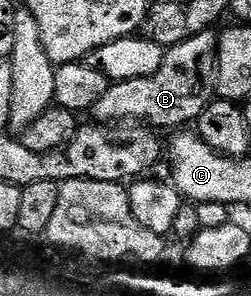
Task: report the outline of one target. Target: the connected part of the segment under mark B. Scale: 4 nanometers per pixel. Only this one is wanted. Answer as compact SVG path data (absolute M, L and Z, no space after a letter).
M215 31L186 38L186 42L165 51L158 74L150 74L150 78L130 78L126 82L109 83L106 94L102 94L102 98L98 98L90 109L91 119L101 124L139 122L156 130L180 130L199 120L202 110L206 110L216 96L217 39Z

